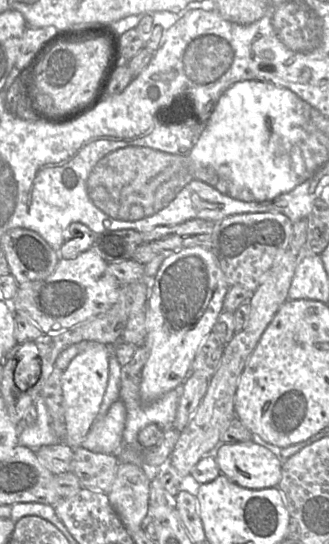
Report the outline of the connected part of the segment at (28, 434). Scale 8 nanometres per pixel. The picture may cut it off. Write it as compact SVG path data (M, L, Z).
M41 394L35 398L34 405L37 411L37 419L32 426L21 426L19 428L19 444L31 449L38 449L42 446L62 442L51 428L51 417Z

